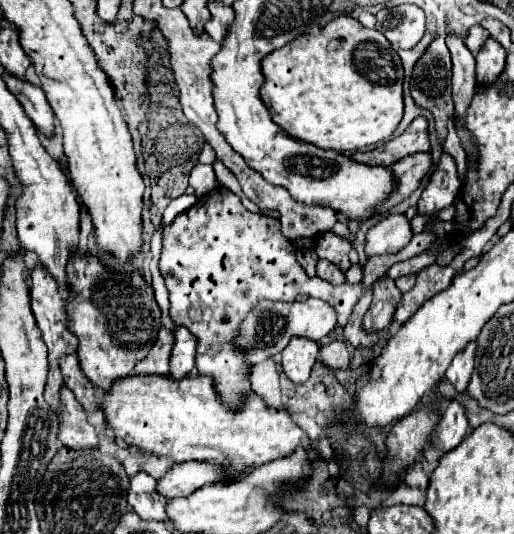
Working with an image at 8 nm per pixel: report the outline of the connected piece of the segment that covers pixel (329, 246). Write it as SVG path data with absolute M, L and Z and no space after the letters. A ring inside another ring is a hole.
M326 233L324 237L318 239L318 247L316 253L322 259L332 261L336 267L348 271L350 269L350 259L348 259L348 251L352 249L352 243L344 237L338 237L334 233Z

